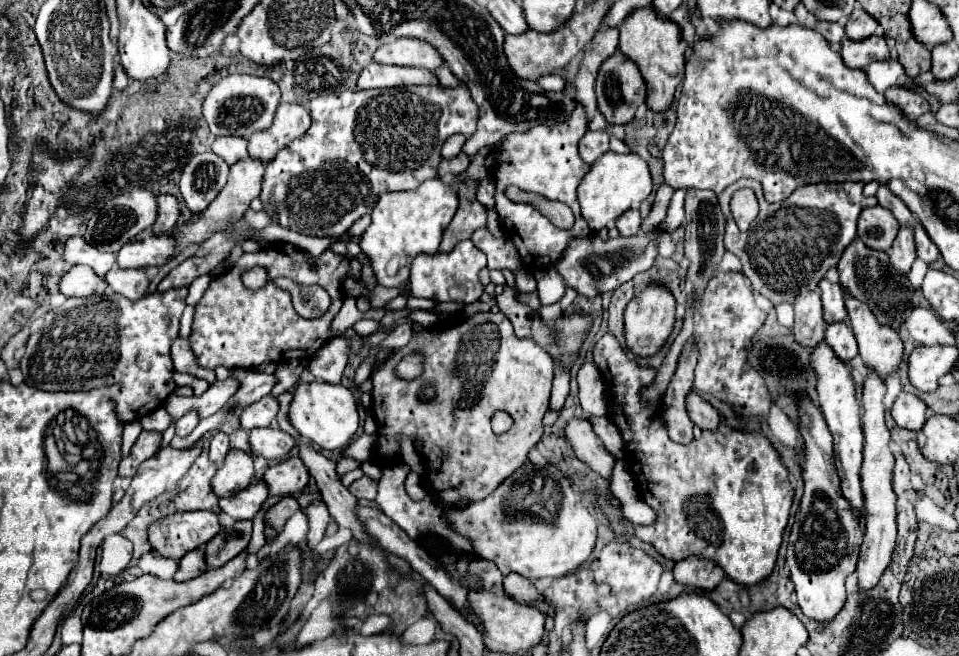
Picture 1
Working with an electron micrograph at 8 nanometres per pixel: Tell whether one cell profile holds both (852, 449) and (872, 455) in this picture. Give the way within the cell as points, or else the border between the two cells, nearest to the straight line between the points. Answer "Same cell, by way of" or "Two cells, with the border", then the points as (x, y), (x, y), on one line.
Two cells, with the border (862, 421), (865, 445), (863, 450), (863, 465), (860, 471), (860, 475), (862, 480), (863, 494), (865, 497), (866, 506), (865, 514), (863, 514)

